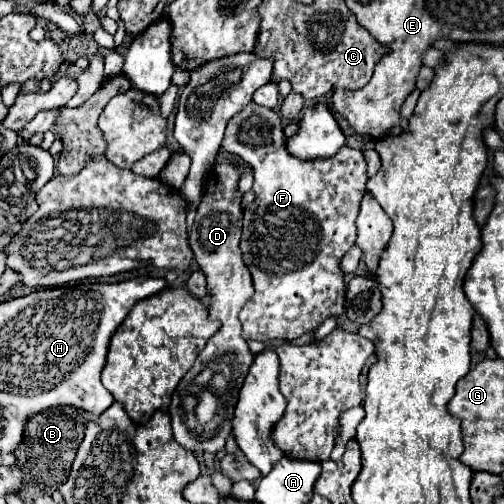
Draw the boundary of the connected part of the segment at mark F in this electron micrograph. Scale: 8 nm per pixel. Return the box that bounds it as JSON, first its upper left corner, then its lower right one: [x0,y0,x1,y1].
[222,102,368,342]

